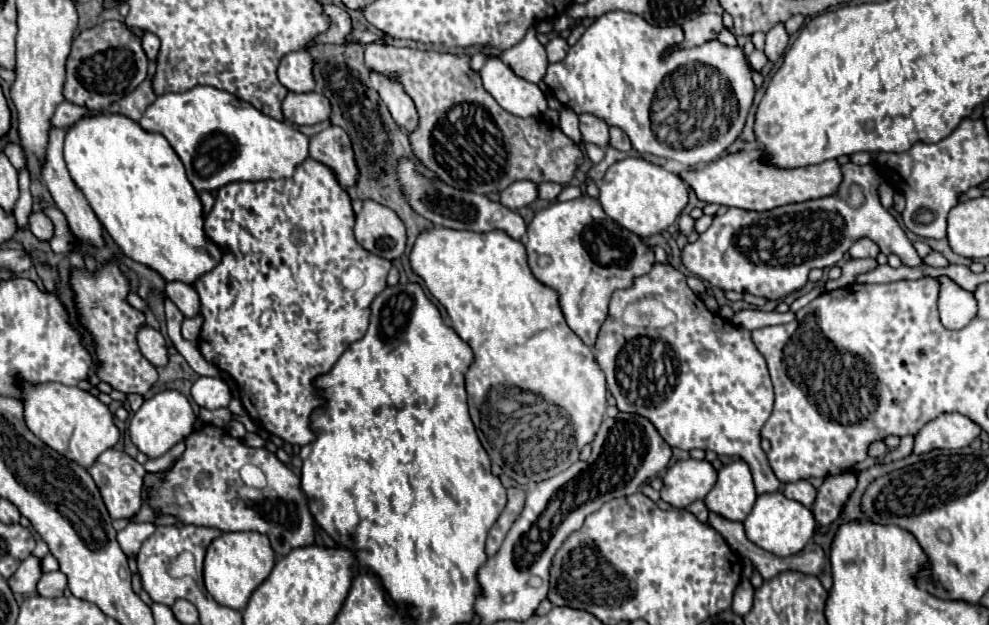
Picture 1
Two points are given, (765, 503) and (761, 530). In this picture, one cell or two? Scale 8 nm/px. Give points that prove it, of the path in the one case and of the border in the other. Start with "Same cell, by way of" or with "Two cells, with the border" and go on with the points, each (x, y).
Same cell, by way of (752, 528)

